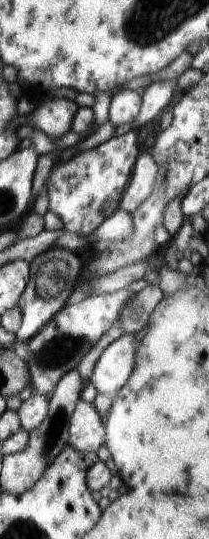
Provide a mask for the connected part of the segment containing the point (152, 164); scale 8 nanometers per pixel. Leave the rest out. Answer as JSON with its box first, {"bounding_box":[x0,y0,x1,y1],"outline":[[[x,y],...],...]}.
{"bounding_box":[120,152,158,214],"outline":[[[150,152],[138,157],[128,189],[120,199],[120,211],[132,214],[141,203],[153,192],[158,166]]]}

